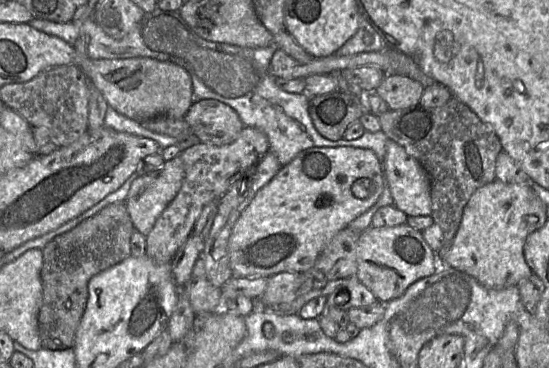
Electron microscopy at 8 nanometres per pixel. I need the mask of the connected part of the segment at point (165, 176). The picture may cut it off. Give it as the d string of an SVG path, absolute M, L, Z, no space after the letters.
M179 155L165 161L158 171L138 176L133 181L125 203L135 230L145 236L148 235L157 218L179 192L184 176L184 164Z

